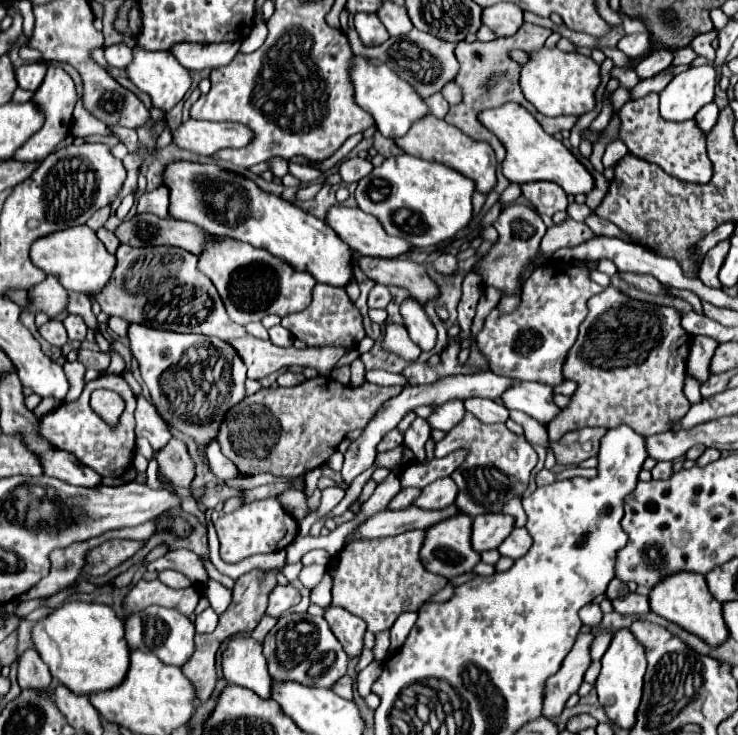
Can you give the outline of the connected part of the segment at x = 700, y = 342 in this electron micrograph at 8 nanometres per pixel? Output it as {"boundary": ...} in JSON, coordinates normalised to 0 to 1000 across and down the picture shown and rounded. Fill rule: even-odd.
{"boundary":[[[942,457],[939,460],[939,468],[936,468],[936,479],[934,479],[934,490],[931,490],[931,506],[936,512],[942,512],[947,520],[955,520],[958,512],[961,512],[961,493],[966,487],[966,479],[969,473],[974,471],[974,465],[969,460],[947,460]]]}

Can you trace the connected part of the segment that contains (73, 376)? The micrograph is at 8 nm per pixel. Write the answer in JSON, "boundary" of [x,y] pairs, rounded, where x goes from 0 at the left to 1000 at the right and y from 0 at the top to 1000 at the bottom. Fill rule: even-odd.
{"boundary":[[[91,493],[88,498],[85,498],[85,503],[88,503],[88,509],[91,509],[91,514],[93,514],[93,522],[96,522],[96,528],[93,528],[93,536],[91,536],[91,541],[88,541],[88,547],[99,547],[99,544],[104,544],[107,541],[107,536],[110,536],[110,531],[112,531],[112,525],[115,525],[115,520],[112,520],[112,509],[115,509],[115,498],[110,495],[110,493]]]}

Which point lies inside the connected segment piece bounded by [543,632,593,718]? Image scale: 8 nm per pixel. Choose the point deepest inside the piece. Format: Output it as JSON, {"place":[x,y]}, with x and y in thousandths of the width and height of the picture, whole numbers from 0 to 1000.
{"place":[757,935]}

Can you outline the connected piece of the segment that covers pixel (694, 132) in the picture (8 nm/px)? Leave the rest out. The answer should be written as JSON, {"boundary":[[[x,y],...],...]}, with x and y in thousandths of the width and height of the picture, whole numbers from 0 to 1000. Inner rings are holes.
{"boundary":[[[882,125],[874,133],[852,136],[839,150],[839,158],[841,158],[839,188],[850,196],[858,212],[896,226],[904,237],[920,245],[944,248],[944,250],[958,250],[963,245],[966,226],[955,201],[955,190],[958,190],[955,180],[942,169],[942,163],[931,163],[920,169],[898,163],[893,155],[893,128]]]}

